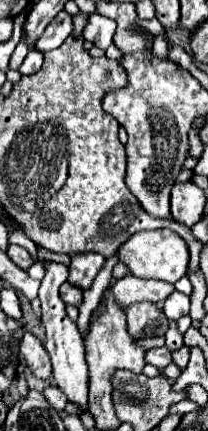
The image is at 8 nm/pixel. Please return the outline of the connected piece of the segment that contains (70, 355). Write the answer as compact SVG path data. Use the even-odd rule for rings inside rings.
M40 261L46 269L46 275L40 285L38 299L42 303L42 323L46 329L46 351L52 359L52 371L56 385L66 393L66 397L82 407L86 411L88 405L88 365L86 365L86 351L84 351L84 339L76 327L76 323L66 315L66 303L60 297L60 285L68 279L68 267L64 263L54 261Z

